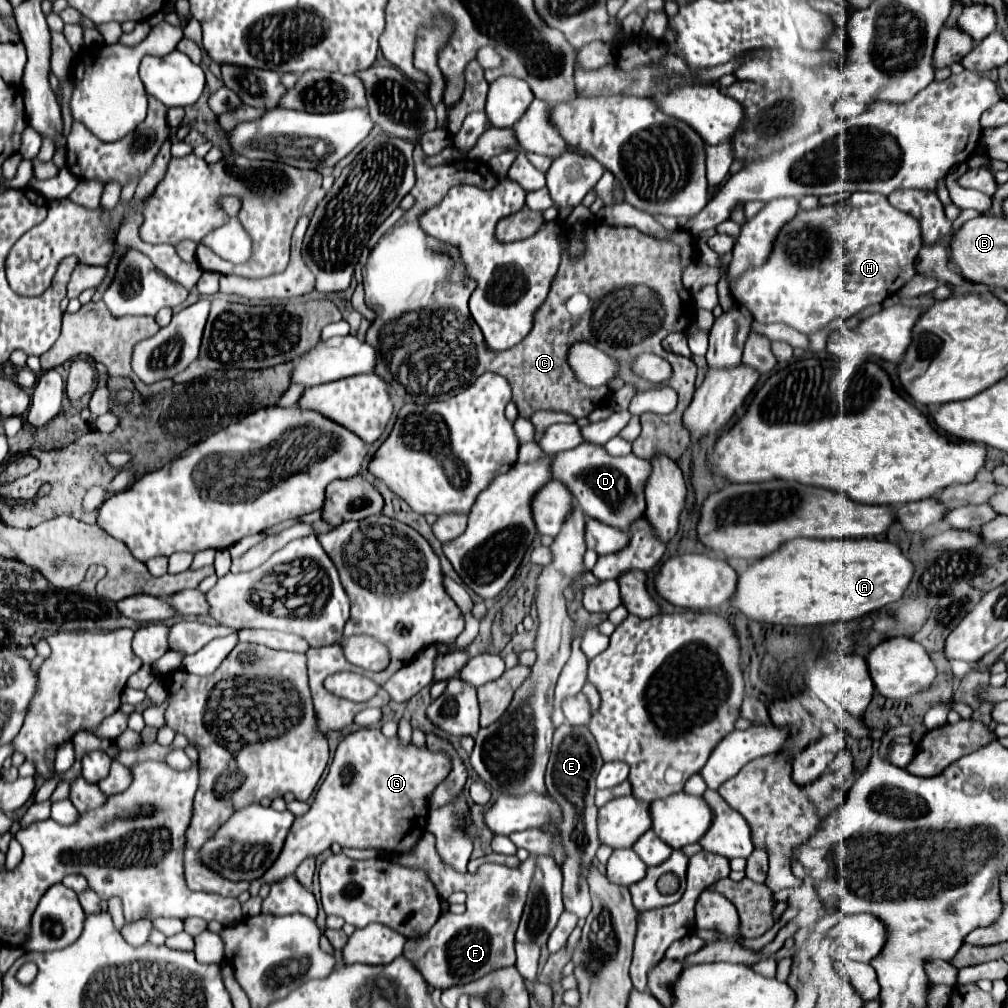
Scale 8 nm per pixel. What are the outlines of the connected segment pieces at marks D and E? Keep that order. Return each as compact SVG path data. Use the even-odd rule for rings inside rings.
M582 443L576 449L560 451L552 459L554 465L554 479L560 479L568 485L574 493L578 507L584 511L588 519L596 519L604 525L616 527L620 531L630 531L634 521L644 517L646 501L644 501L644 487L652 473L652 465L636 455L626 457L610 457L604 447Z
M566 723L554 733L554 747L546 769L546 789L560 803L564 813L564 819L560 823L560 833L564 837L564 845L568 851L566 863L562 865L564 909L574 913L580 919L584 919L590 913L590 905L592 905L588 895L588 885L586 885L586 865L594 859L600 847L598 831L596 831L598 807L594 805L594 793L596 793L594 779L600 767L602 767L602 759L588 727L572 727Z

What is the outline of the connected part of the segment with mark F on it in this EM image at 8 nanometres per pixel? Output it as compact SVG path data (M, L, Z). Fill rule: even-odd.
M424 833L418 845L410 853L390 853L388 857L400 865L424 869L442 897L452 895L452 891L464 891L468 895L466 911L462 915L454 915L450 911L442 913L440 921L434 925L434 929L430 929L430 933L422 935L420 939L410 939L404 945L404 957L412 961L414 967L418 967L418 971L432 987L448 989L454 985L466 985L496 969L510 967L516 963L514 935L518 929L518 921L522 917L522 909L526 905L530 881L534 877L536 869L534 855L530 855L526 861L520 863L520 867L514 869L484 863L480 865L476 875L470 873L460 875L452 867L440 861L434 849L434 835ZM510 889L516 891L514 899L508 897Z

